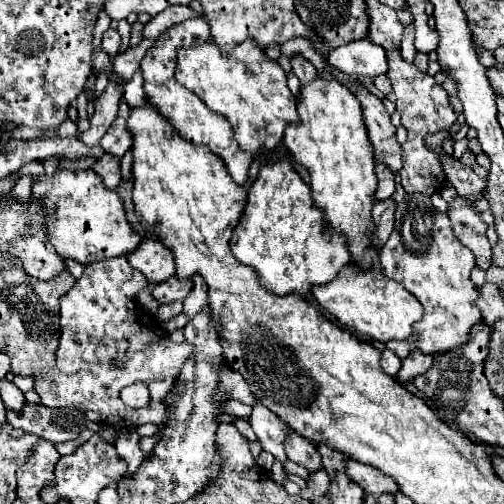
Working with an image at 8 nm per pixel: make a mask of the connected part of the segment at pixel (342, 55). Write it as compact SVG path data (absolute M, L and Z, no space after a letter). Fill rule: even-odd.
M355 40L347 46L331 50L329 64L351 76L379 76L387 72L385 50L371 40Z

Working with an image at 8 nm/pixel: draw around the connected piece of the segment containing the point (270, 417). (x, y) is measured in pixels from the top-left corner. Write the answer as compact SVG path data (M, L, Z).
M255 404L253 414L249 418L251 428L257 434L257 440L261 442L263 450L271 452L279 462L287 462L287 454L283 450L283 436L287 436L287 424L283 424L283 420L279 420L279 416L275 416L267 406L263 404Z

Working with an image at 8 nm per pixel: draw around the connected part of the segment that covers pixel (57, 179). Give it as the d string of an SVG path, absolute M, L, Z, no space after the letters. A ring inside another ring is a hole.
M59 170L53 176L39 176L33 184L33 198L43 198L49 242L63 258L73 258L87 266L105 258L125 256L141 242L141 236L133 232L125 218L119 194L107 190L93 170Z

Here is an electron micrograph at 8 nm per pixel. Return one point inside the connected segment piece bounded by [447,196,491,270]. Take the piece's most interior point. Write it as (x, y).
(467, 224)

